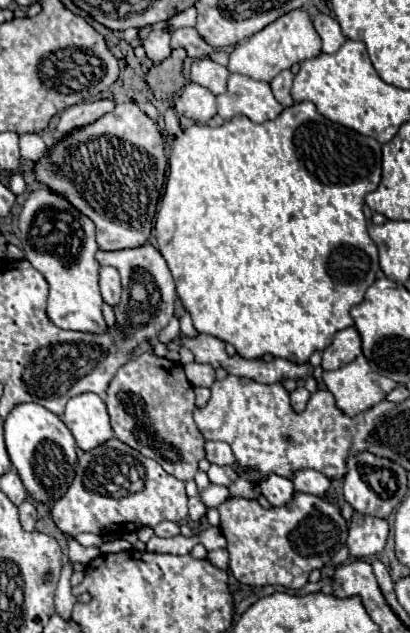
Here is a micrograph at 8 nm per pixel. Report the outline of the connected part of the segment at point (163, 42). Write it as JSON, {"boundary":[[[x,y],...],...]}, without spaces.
{"boundary":[[[158,29],[150,31],[148,37],[144,39],[144,51],[146,51],[148,59],[152,59],[154,63],[164,61],[170,55],[170,51],[172,51],[172,47],[170,47],[170,33],[158,31]]]}

